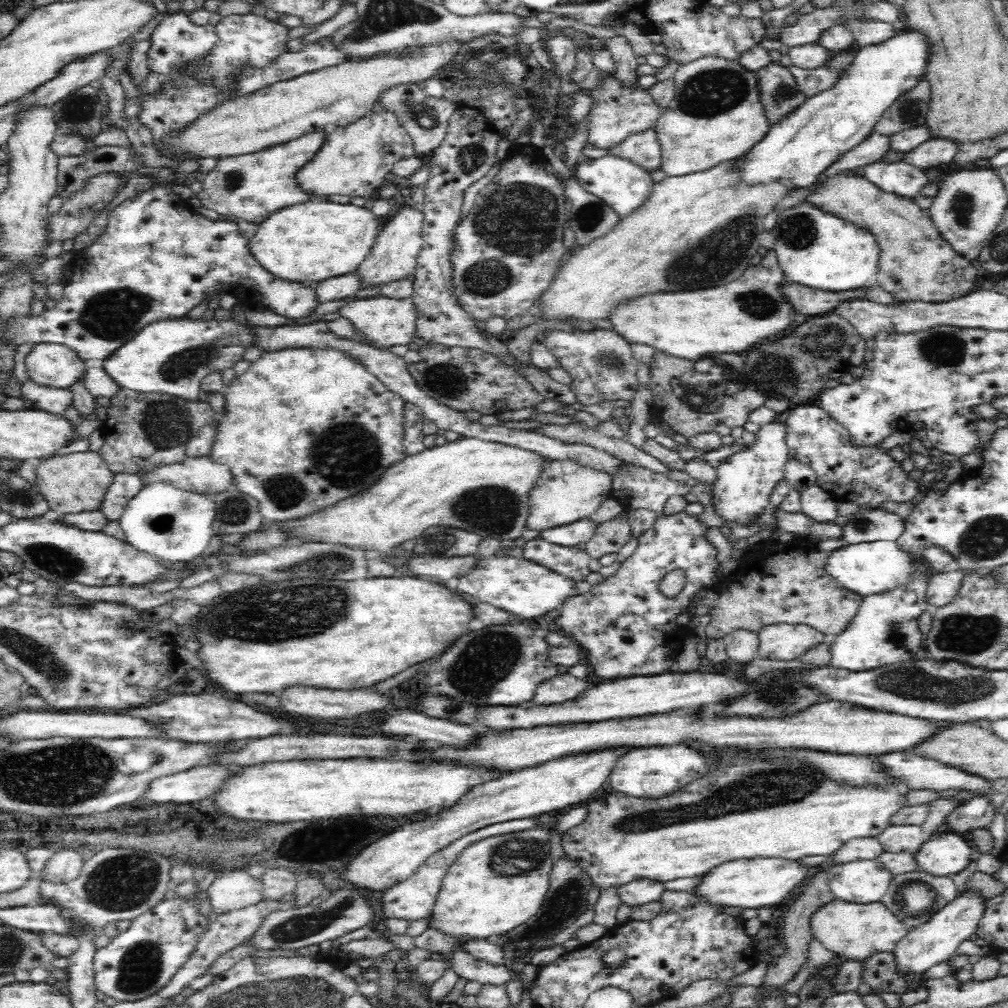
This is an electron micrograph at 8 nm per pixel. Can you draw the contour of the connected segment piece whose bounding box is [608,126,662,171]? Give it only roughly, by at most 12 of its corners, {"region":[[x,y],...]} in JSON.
{"region":[[656,127],[628,135],[608,149],[644,167],[660,169]]}

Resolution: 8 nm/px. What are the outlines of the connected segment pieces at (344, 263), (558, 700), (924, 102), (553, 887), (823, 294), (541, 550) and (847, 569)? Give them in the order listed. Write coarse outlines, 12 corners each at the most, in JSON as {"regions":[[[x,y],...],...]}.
{"regions":[[[314,198],[258,224],[250,254],[284,281],[352,274],[378,218]],[[560,674],[539,685],[531,710],[582,697],[593,681]],[[922,75],[881,114],[874,131],[891,136],[924,124],[930,83]],[[555,859],[541,909],[506,932],[506,965],[586,912],[590,873]],[[794,282],[784,287],[794,312],[826,315],[852,300],[866,287],[840,292]],[[538,536],[526,541],[524,558],[574,583],[591,572],[591,556]],[[895,542],[830,551],[824,568],[865,597],[904,583],[915,558]]]}

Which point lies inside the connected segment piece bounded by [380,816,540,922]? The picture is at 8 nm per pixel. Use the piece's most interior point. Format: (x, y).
(412, 899)

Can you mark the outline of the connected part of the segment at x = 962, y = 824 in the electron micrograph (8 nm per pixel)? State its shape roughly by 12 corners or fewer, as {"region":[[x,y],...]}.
{"region":[[986,797],[961,802],[945,830],[967,835],[988,828],[995,816]]}

